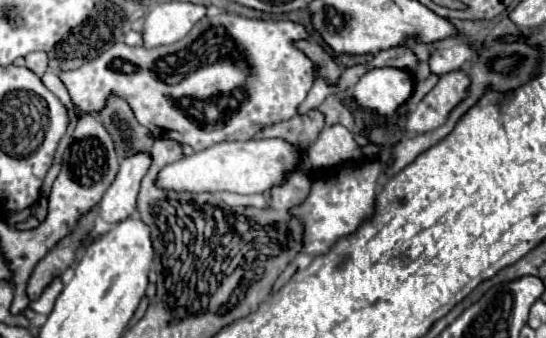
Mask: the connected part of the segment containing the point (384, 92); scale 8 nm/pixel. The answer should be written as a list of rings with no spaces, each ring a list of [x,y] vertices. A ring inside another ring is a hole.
[[[375,68],[361,76],[353,88],[353,102],[361,110],[379,116],[391,116],[407,102],[413,92],[413,80],[407,70]]]

